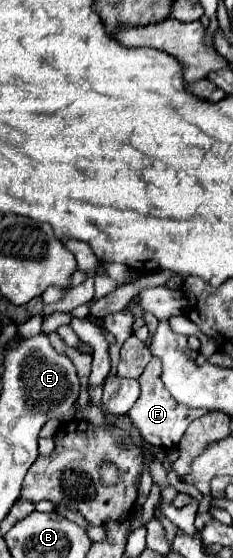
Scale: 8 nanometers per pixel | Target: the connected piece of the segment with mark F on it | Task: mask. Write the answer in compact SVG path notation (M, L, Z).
M153 357L149 361L149 365L145 367L143 375L139 377L139 385L141 385L141 395L139 395L137 403L131 407L129 417L133 419L135 427L141 431L141 437L155 447L167 447L167 449L177 447L179 439L183 437L189 423L199 419L201 415L209 413L209 409L191 409L191 407L185 407L185 405L179 405L171 397L171 393L161 383L161 361L157 357Z

